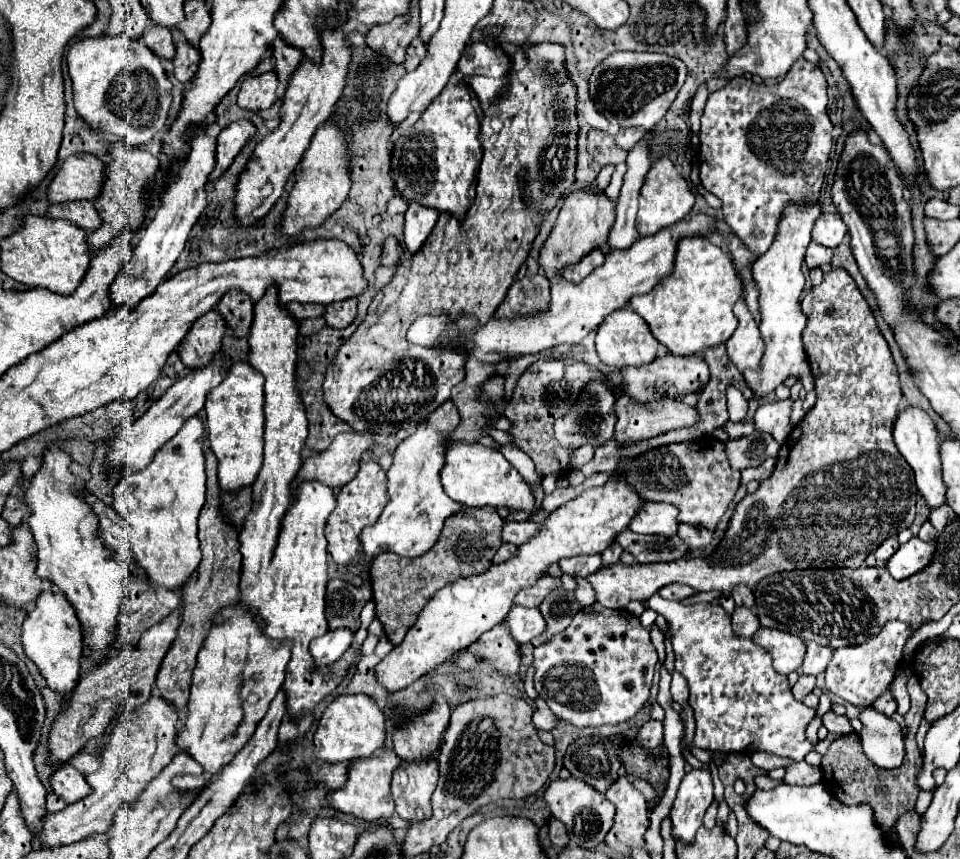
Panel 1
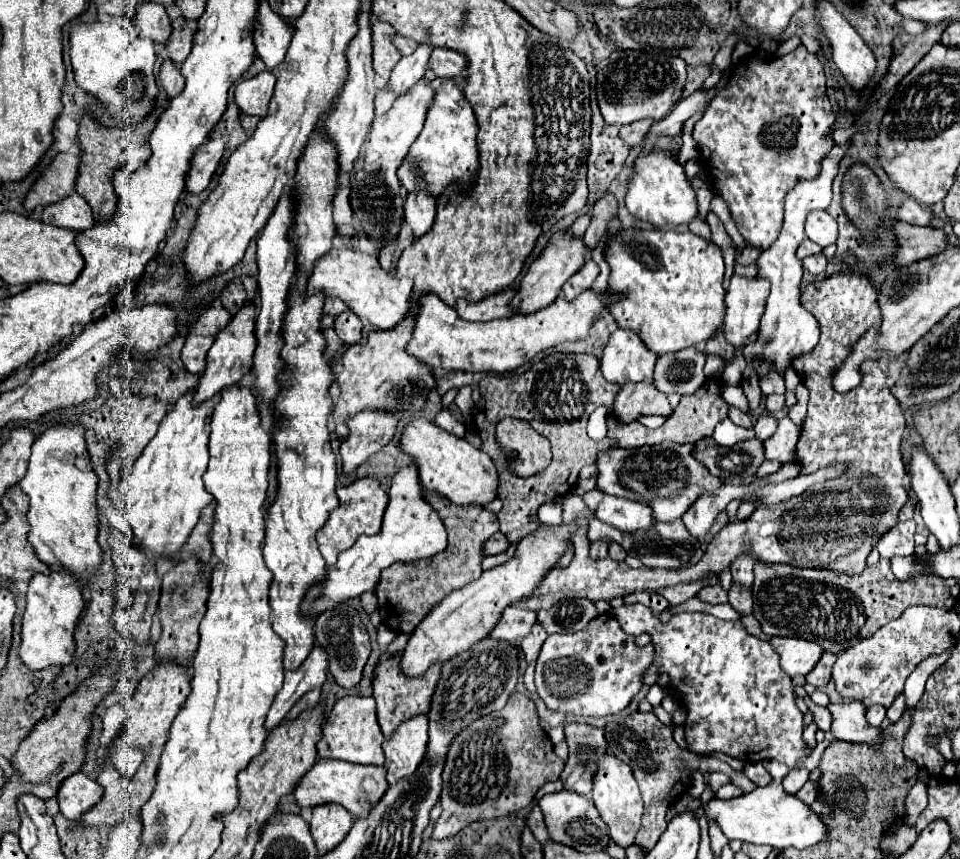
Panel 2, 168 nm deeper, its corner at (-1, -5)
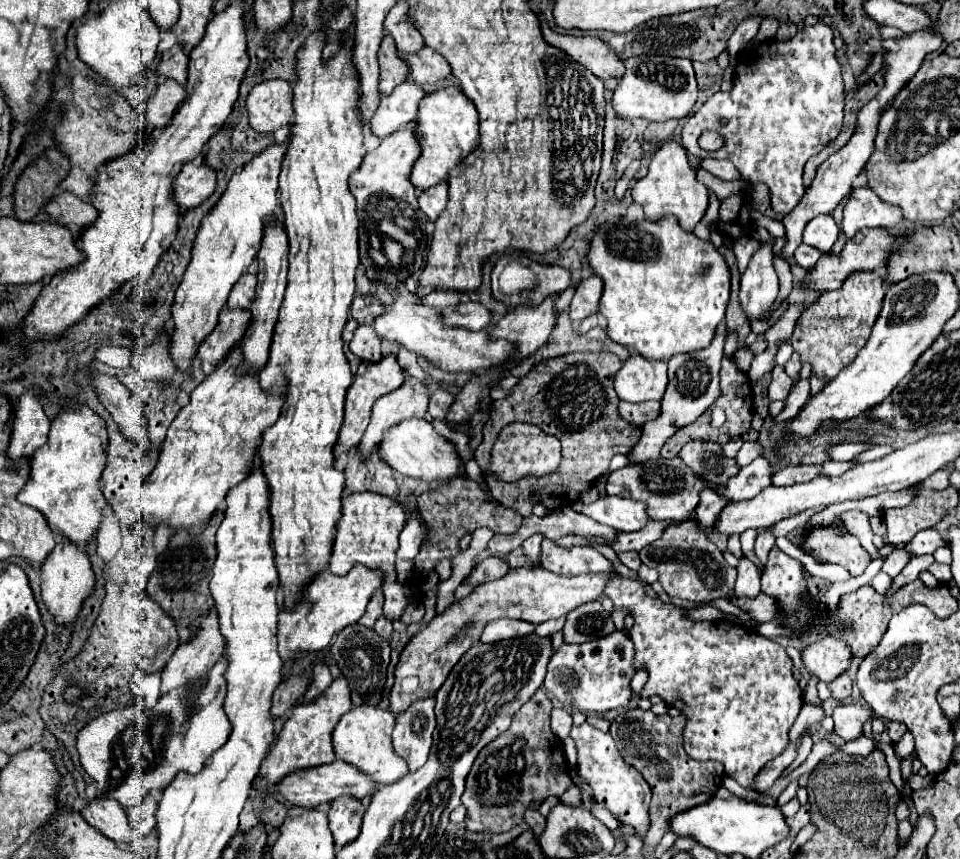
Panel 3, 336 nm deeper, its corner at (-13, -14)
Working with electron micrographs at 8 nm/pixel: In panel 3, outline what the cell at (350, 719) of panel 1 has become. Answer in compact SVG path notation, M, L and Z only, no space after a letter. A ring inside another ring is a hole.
M357 706L341 716L339 724L333 730L333 748L339 760L353 764L357 770L367 774L377 784L391 784L403 778L407 770L407 762L399 758L391 744L391 732L395 726L395 714L383 710L379 706Z

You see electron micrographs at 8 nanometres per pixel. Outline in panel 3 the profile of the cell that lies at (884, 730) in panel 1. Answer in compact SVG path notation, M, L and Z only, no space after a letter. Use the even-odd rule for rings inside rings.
M839 704L833 710L833 722L835 722L835 734L839 734L845 740L857 740L863 732L863 722L869 718L871 710L863 708L861 704Z

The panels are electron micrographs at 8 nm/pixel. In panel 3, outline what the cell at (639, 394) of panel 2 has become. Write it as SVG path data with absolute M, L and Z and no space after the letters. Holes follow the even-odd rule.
M621 402L619 404L619 414L623 420L631 422L633 426L643 426L651 418L659 416L661 402Z

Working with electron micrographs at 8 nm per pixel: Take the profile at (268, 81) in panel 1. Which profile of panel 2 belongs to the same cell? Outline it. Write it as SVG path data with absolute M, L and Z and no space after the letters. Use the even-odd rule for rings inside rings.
M263 71L253 79L241 81L235 87L235 103L239 109L247 115L265 117L269 109L269 101L273 97L275 87L275 75L271 71Z

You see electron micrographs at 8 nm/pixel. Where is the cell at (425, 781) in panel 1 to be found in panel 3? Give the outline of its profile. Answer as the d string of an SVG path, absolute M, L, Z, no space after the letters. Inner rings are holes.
M423 698L413 702L403 714L397 714L393 730L393 746L399 756L409 764L409 772L415 772L427 762L431 748L431 734L435 730L435 698Z

